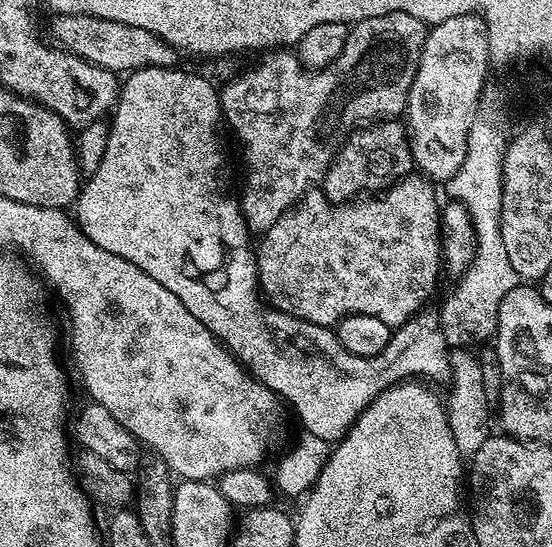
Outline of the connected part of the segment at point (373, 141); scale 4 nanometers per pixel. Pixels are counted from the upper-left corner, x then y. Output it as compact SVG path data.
M370 123L359 128L346 141L342 150L333 154L326 178L321 181L321 192L331 203L341 203L357 198L367 191L388 189L404 177L415 172L414 156L405 124Z

